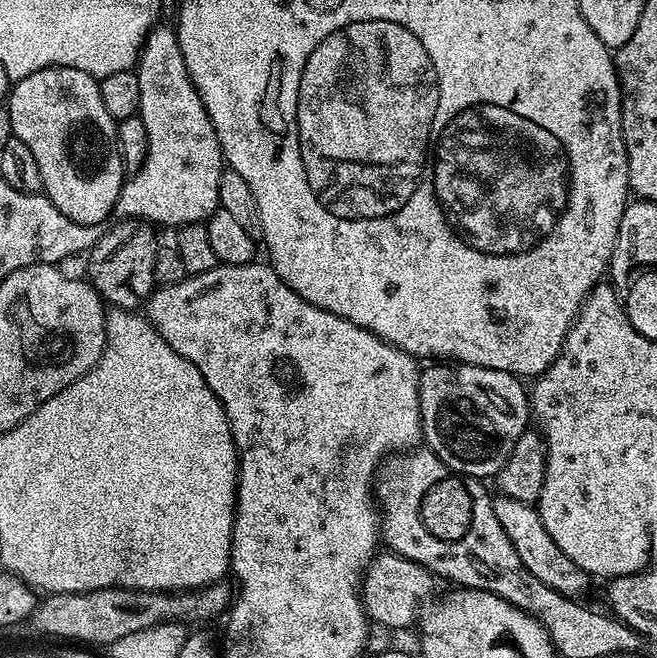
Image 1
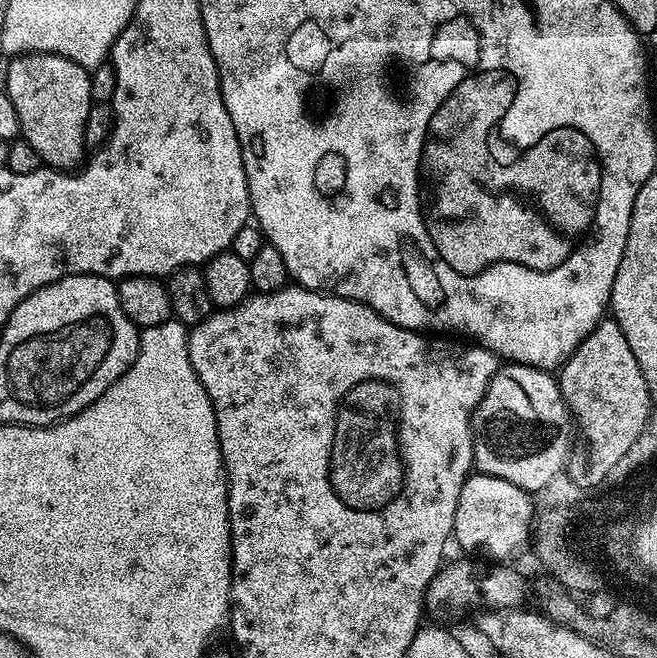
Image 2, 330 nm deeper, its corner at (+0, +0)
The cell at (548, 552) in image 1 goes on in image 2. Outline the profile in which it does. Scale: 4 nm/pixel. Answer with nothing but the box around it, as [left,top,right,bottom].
[452,474,534,561]

